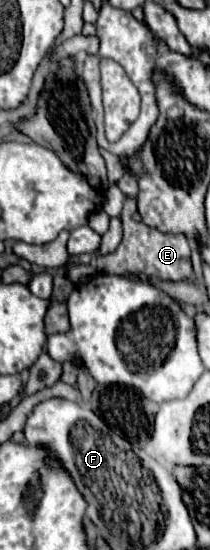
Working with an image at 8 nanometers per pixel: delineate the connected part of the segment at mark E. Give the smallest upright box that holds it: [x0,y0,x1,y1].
[97,198,193,280]

